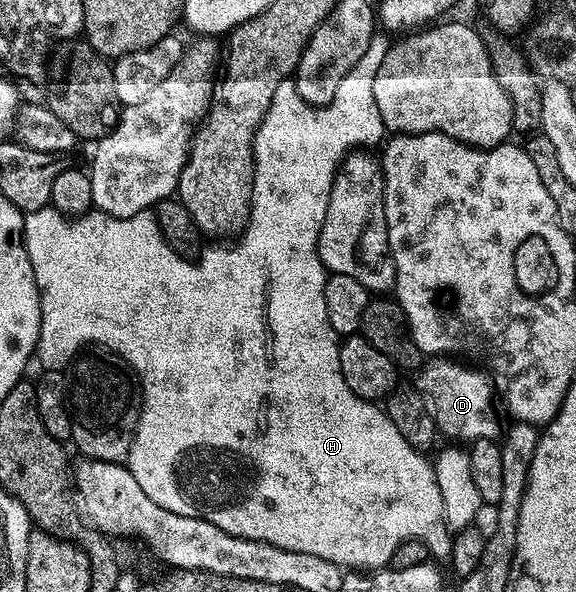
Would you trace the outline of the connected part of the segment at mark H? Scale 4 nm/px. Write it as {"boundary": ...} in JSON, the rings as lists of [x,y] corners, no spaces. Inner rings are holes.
{"boundary":[[[375,33],[366,55],[350,69],[344,80],[340,80],[336,96],[326,106],[309,106],[294,89],[293,81],[282,82],[280,88],[276,88],[276,96],[272,96],[272,104],[254,138],[254,195],[250,218],[246,221],[246,229],[231,241],[234,242],[231,246],[207,245],[196,260],[180,254],[175,258],[166,258],[166,250],[158,250],[158,246],[154,246],[152,258],[142,258],[142,240],[146,233],[140,224],[102,226],[101,212],[67,216],[49,204],[29,211],[22,223],[22,241],[26,243],[28,260],[38,285],[42,313],[37,361],[42,361],[43,367],[54,368],[59,365],[57,362],[69,363],[77,359],[83,353],[82,346],[94,346],[90,348],[101,348],[128,360],[137,373],[139,383],[144,384],[142,411],[128,459],[132,476],[136,476],[136,484],[140,484],[140,488],[144,488],[144,492],[148,492],[156,504],[168,508],[168,512],[203,518],[208,520],[208,524],[216,524],[216,528],[224,528],[224,532],[232,536],[267,542],[288,552],[308,552],[308,556],[320,556],[320,560],[332,560],[351,568],[385,567],[392,547],[399,547],[408,540],[422,541],[435,559],[446,560],[450,557],[452,541],[452,531],[446,526],[444,502],[433,465],[429,461],[426,463],[425,453],[415,450],[408,440],[404,440],[404,436],[400,436],[400,428],[392,424],[378,402],[356,396],[356,392],[348,388],[348,380],[344,380],[344,372],[340,372],[340,335],[328,322],[328,304],[324,304],[328,271],[318,255],[318,237],[328,212],[334,177],[338,175],[338,168],[347,154],[374,148],[370,147],[374,145],[377,147],[388,134],[382,123],[380,108],[376,108],[374,91],[374,77],[388,49],[385,37],[385,33]]]}

